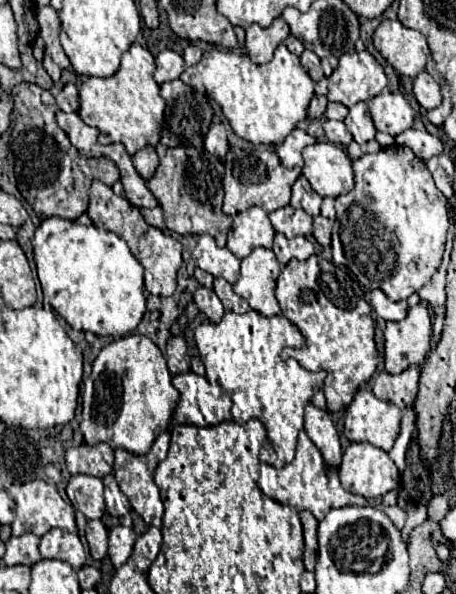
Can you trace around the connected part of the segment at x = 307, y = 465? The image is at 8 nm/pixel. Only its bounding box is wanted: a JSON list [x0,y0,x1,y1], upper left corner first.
[259,430,367,520]

